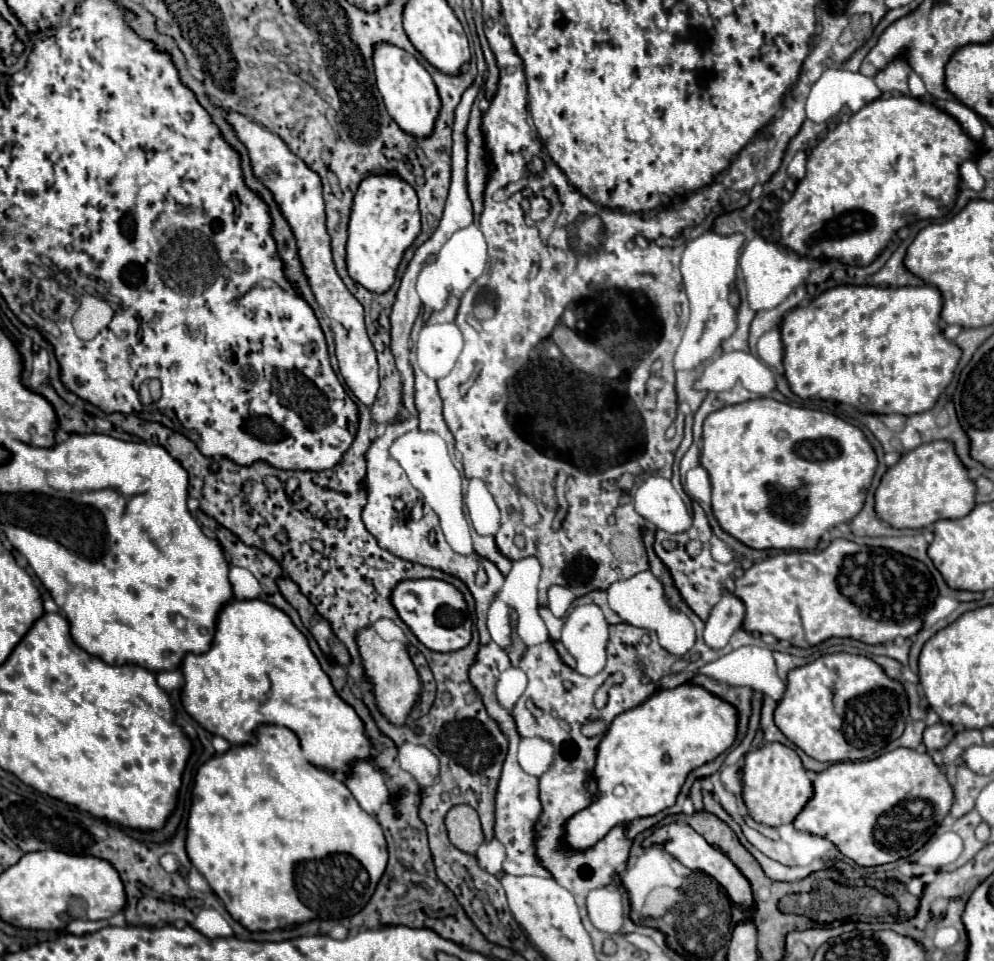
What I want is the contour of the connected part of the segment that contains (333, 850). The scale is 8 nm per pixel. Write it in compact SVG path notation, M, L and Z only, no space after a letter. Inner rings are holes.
M260 725L256 729L254 743L234 745L224 755L212 757L198 769L194 791L192 791L192 809L190 809L190 817L188 817L186 851L188 851L188 857L194 865L194 869L198 869L206 877L206 881L210 883L214 893L224 901L230 915L238 923L248 927L250 931L294 929L312 919L340 921L340 919L356 915L358 911L362 911L366 907L372 893L376 891L376 885L378 885L378 881L386 869L386 861L388 861L388 845L386 845L386 839L384 839L384 833L382 833L382 827L378 825L378 821L358 805L358 801L354 799L354 795L342 781L338 781L332 773L328 773L324 769L316 769L312 763L306 761L306 757L302 755L302 749L300 749L300 741L290 729L276 727L276 725Z

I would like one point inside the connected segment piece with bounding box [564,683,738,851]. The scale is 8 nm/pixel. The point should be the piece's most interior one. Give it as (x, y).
(644, 759)

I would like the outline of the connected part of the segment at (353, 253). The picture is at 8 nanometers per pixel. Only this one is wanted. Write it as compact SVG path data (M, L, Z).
M370 175L360 183L360 189L356 191L354 197L354 207L350 215L350 225L348 225L348 245L346 245L346 263L348 263L348 273L350 277L366 287L372 293L386 293L394 281L396 281L396 269L402 261L404 251L414 243L414 239L420 233L420 211L418 211L418 197L414 189L404 183L396 175Z

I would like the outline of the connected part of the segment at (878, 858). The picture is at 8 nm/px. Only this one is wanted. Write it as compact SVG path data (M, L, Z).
M894 749L870 761L834 763L814 779L814 797L794 819L798 831L830 839L846 857L874 867L918 851L954 803L952 785L930 753Z

